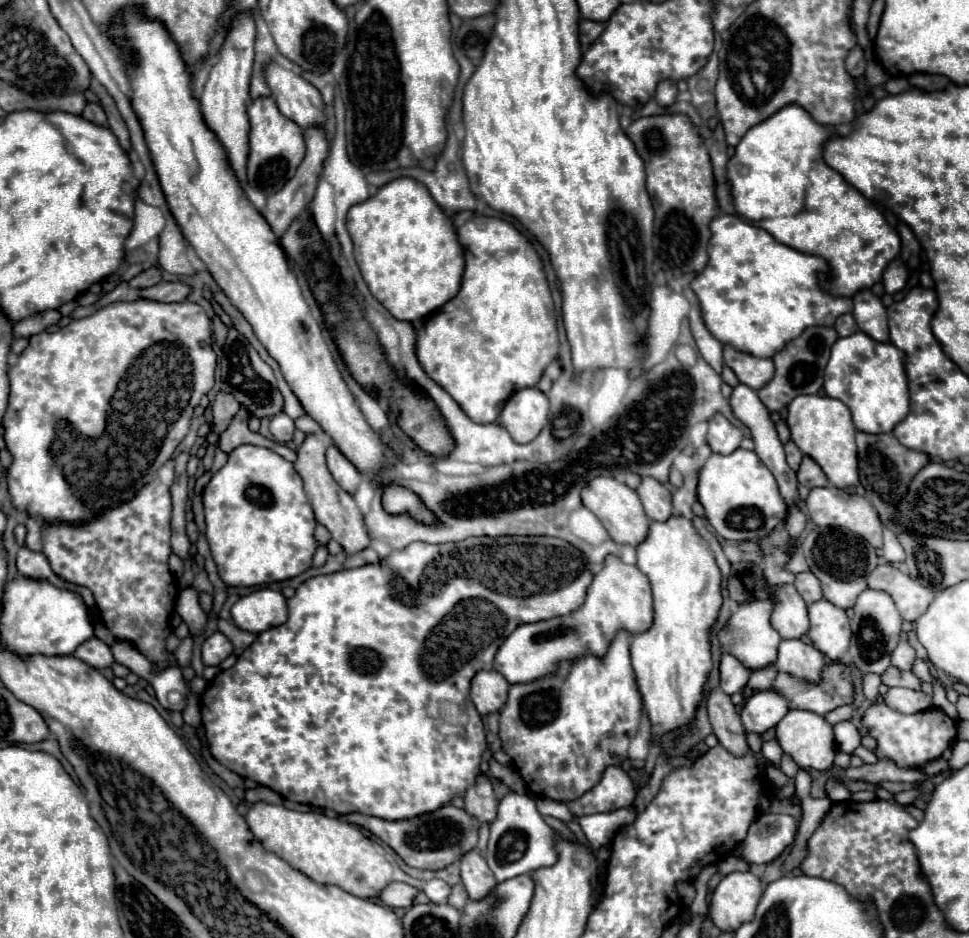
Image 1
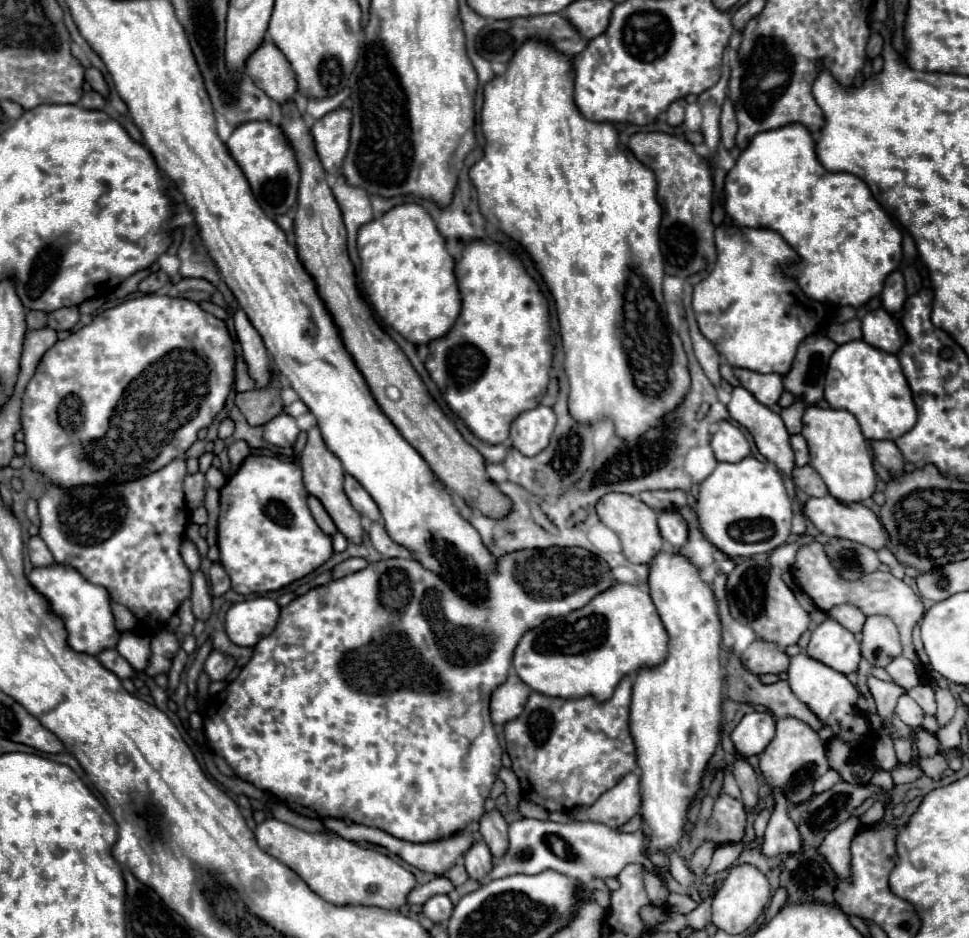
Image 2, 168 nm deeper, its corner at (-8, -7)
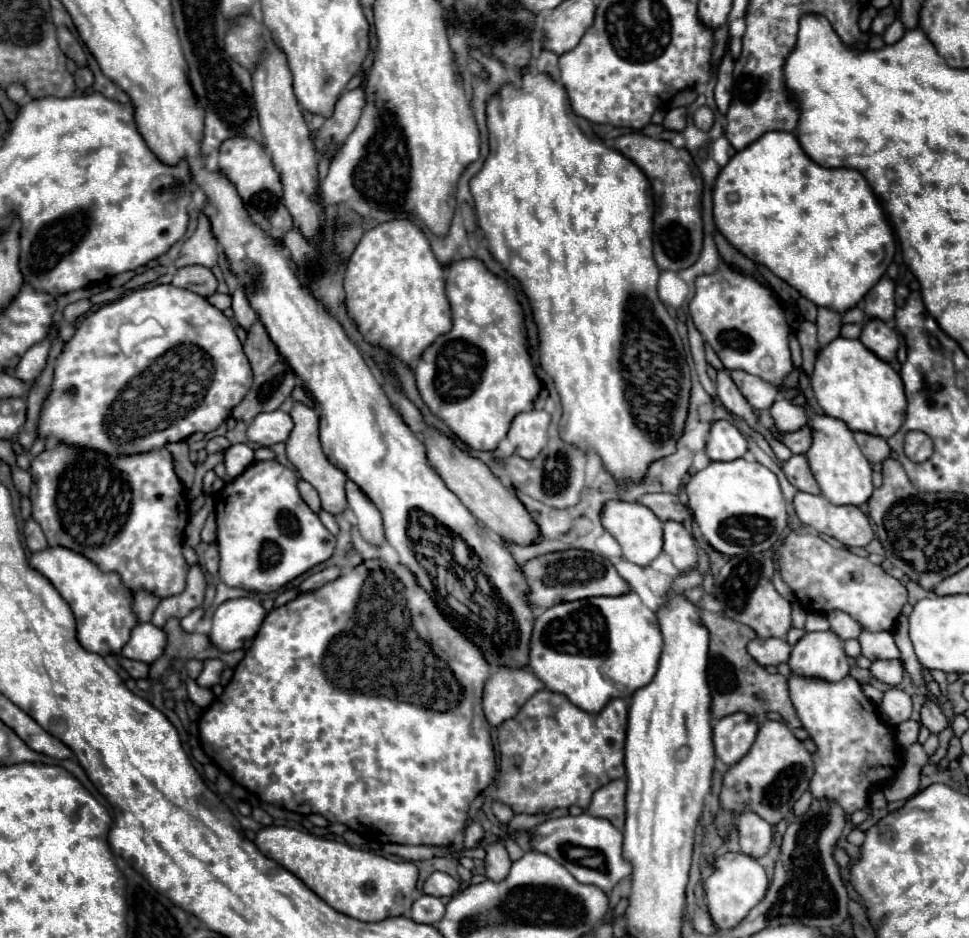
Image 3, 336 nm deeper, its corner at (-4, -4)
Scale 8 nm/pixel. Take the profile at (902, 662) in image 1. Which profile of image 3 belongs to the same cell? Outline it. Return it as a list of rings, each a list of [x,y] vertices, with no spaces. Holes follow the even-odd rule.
[[[875,660],[869,668],[869,672],[891,686],[897,686],[903,680],[903,664],[899,660]]]

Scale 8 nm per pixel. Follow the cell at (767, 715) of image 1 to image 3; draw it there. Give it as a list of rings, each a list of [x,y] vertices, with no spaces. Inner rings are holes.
[[[737,712],[721,718],[717,726],[713,726],[713,744],[717,734],[715,752],[719,760],[723,760],[727,766],[737,764],[737,760],[741,760],[741,756],[745,756],[753,746],[757,728],[759,728],[759,722],[745,712]]]

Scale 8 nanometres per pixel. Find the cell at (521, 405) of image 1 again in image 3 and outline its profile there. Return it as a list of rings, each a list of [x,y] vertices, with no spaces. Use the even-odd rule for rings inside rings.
[[[529,410],[515,416],[507,438],[521,458],[531,460],[545,448],[549,420],[551,416],[545,410]]]

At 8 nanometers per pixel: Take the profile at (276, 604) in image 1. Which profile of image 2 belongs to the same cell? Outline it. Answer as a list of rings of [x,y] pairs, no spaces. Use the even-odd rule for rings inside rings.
[[[255,597],[255,599],[247,599],[247,601],[231,605],[231,609],[225,615],[225,631],[235,645],[255,647],[255,643],[261,637],[265,637],[273,631],[277,619],[279,619],[279,605],[269,597]]]

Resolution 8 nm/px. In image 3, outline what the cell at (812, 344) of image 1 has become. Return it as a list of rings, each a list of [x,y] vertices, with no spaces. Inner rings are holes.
[[[819,308],[819,314],[817,314],[817,328],[819,328],[819,334],[817,334],[817,340],[819,340],[819,346],[827,346],[829,342],[833,342],[837,336],[839,336],[839,330],[841,330],[841,314],[835,312],[835,310],[829,310],[829,308]]]

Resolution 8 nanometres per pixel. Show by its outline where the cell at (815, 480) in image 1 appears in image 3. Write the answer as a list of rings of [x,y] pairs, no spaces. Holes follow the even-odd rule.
[[[791,456],[785,464],[783,464],[783,472],[787,476],[787,480],[801,492],[809,492],[809,494],[819,494],[819,486],[811,474],[811,468],[807,464],[805,456]]]

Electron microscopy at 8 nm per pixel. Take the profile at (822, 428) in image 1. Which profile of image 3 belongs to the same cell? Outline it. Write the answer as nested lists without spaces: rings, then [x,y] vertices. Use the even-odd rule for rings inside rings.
[[[815,414],[807,426],[811,428],[813,434],[813,444],[807,452],[807,460],[811,466],[811,472],[821,488],[821,494],[831,502],[831,504],[853,504],[853,506],[861,506],[863,502],[869,500],[871,492],[873,492],[873,484],[871,484],[871,464],[869,460],[863,456],[861,448],[857,446],[855,438],[853,438],[853,430],[837,418],[831,418],[827,414],[819,416]]]

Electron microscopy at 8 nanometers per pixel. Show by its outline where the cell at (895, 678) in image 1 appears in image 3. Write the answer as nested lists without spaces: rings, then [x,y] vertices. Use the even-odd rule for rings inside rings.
[[[925,700],[921,706],[921,724],[927,726],[931,732],[941,732],[947,728],[947,718],[941,714],[935,700]]]

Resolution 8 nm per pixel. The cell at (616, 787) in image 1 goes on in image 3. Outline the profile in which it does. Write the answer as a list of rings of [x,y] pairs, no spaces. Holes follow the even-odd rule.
[[[623,778],[601,786],[593,794],[593,800],[587,812],[591,816],[607,818],[615,828],[623,828],[625,826],[625,792],[627,792],[627,782]]]

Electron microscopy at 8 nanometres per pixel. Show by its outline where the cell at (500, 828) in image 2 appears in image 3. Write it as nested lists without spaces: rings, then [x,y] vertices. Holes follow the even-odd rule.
[[[491,842],[485,846],[485,876],[491,880],[503,880],[509,874],[511,858],[503,846],[503,842]]]

